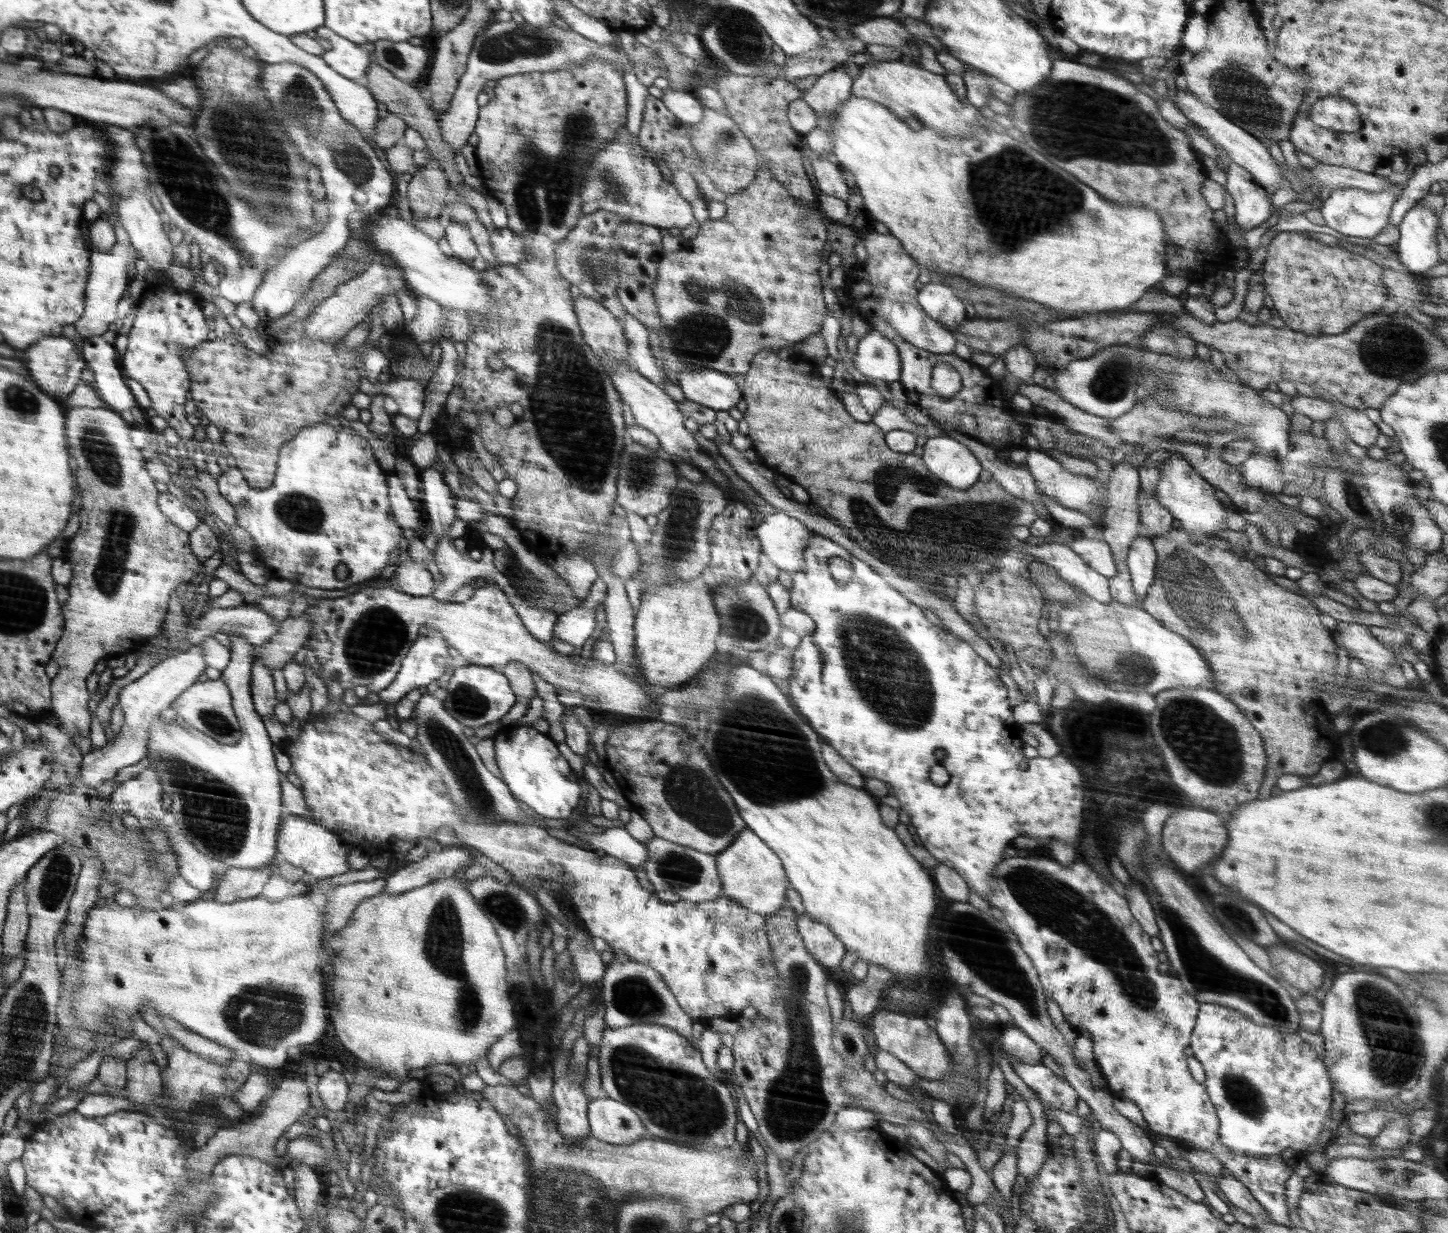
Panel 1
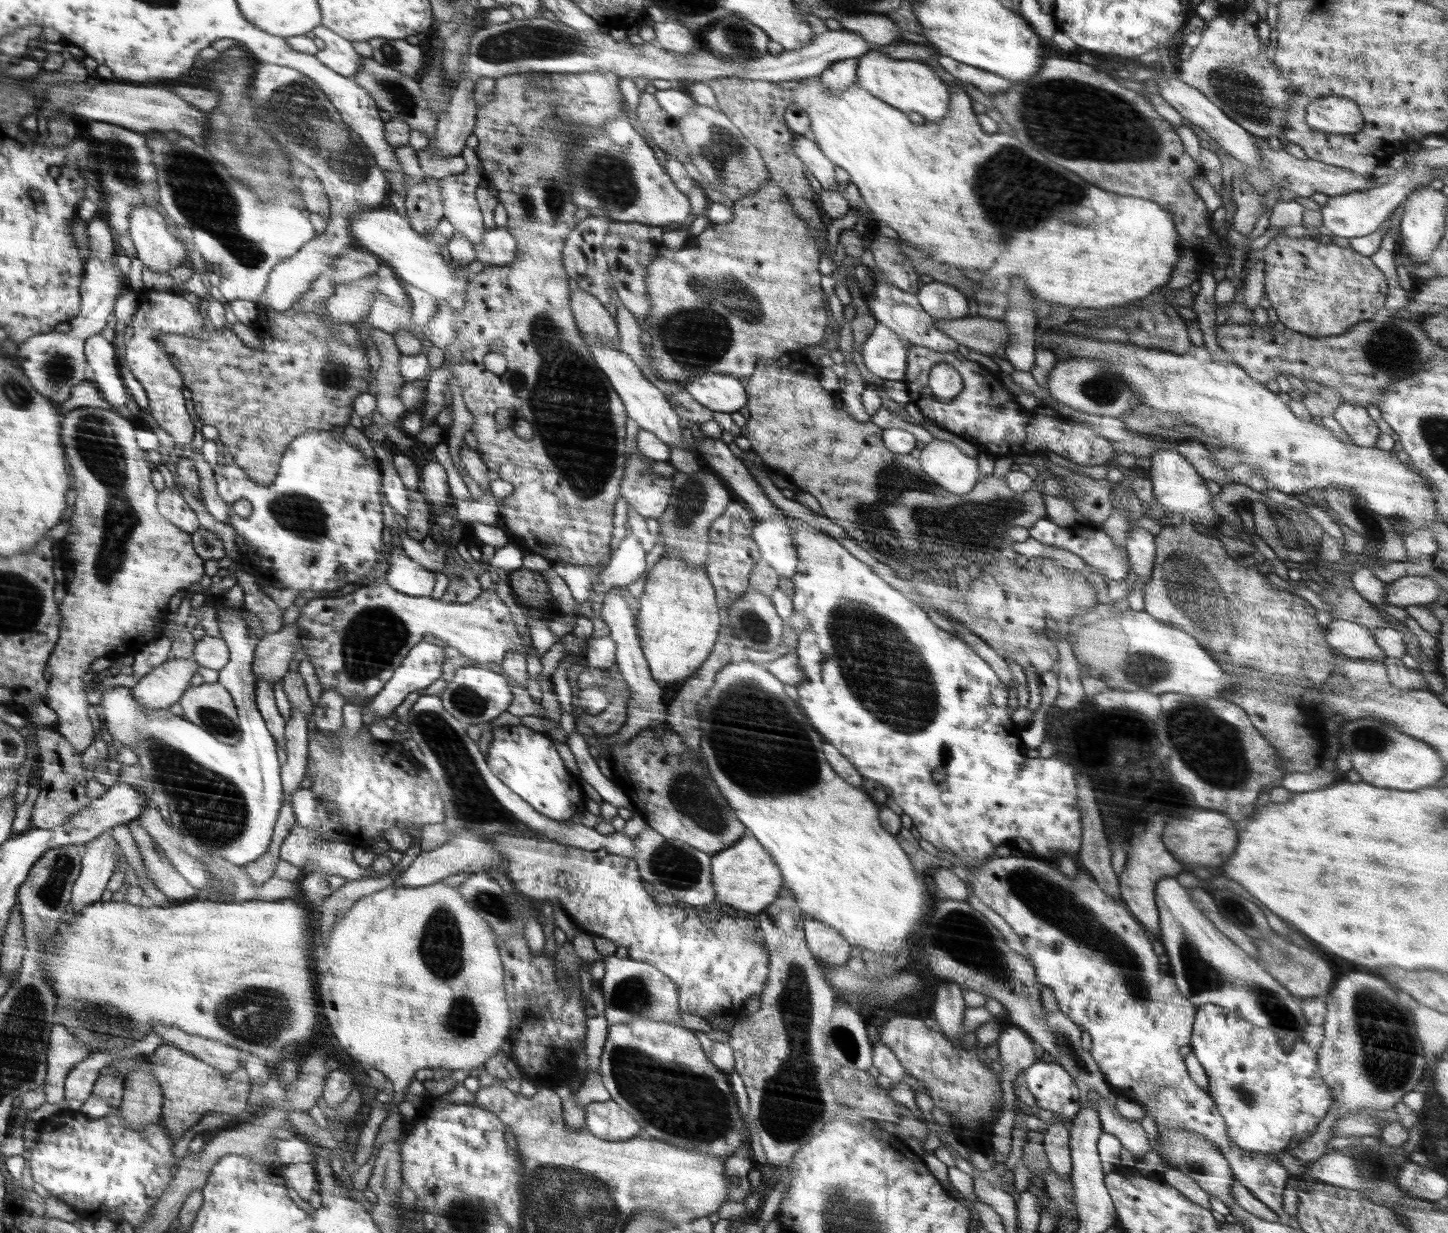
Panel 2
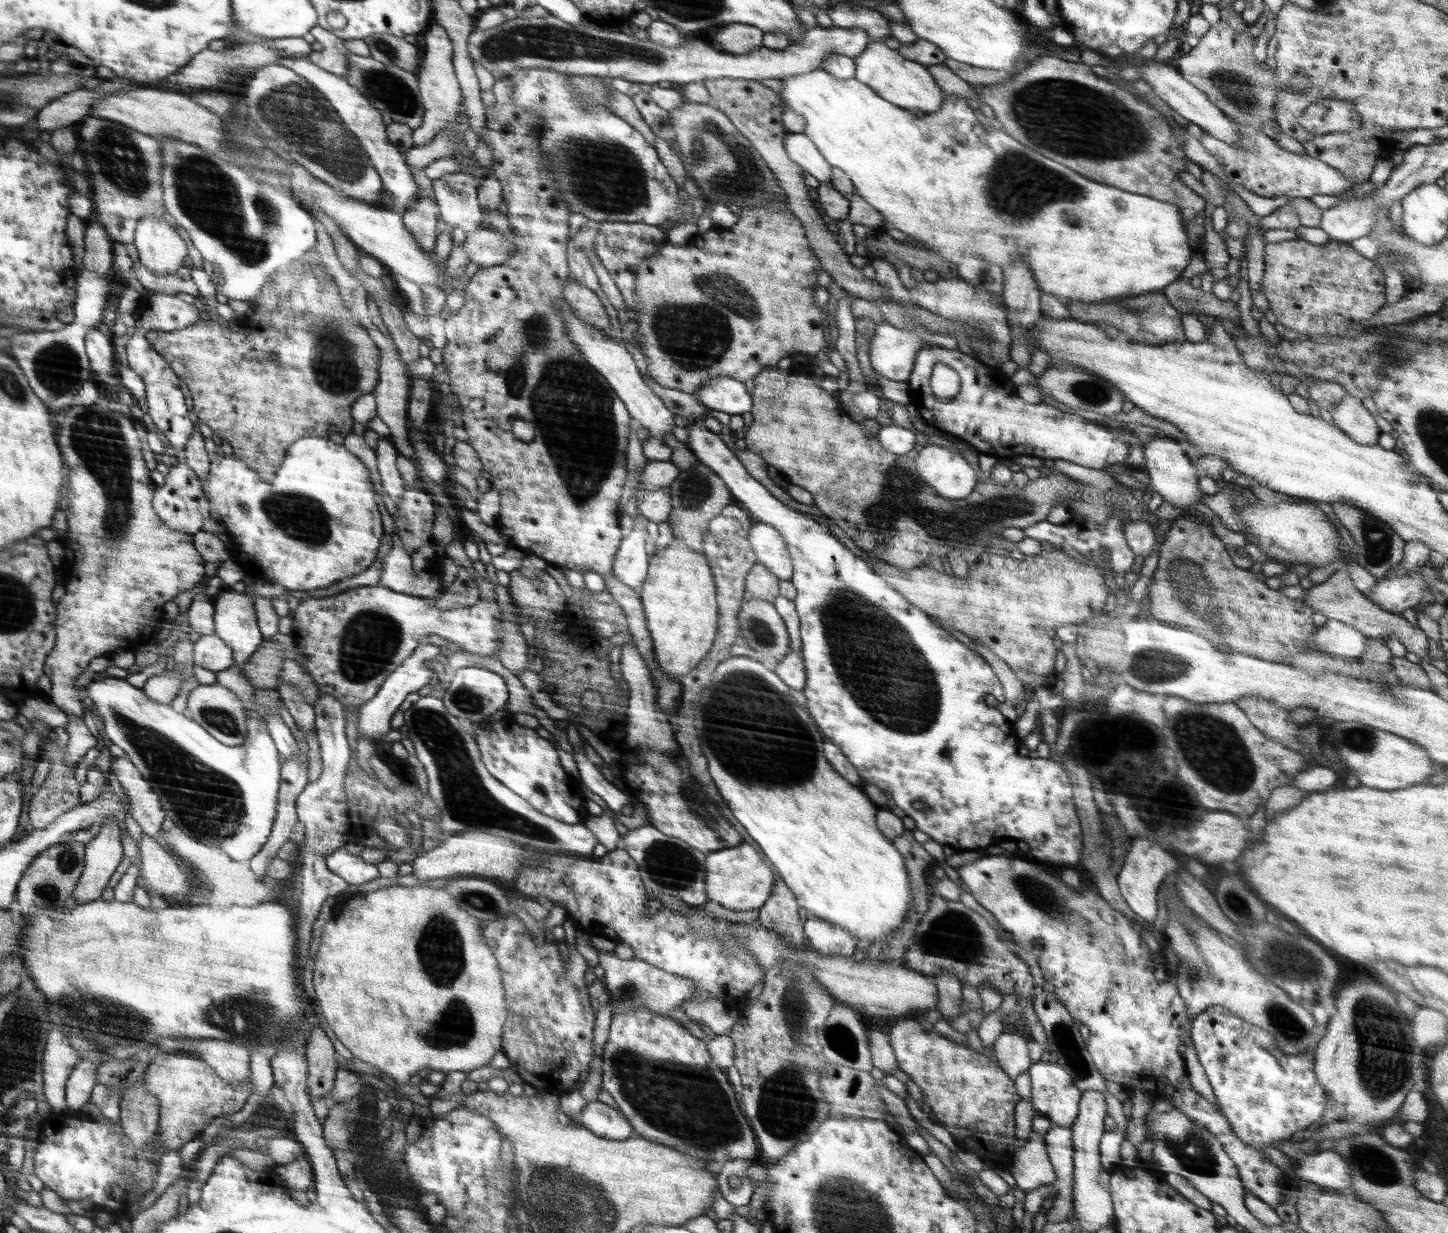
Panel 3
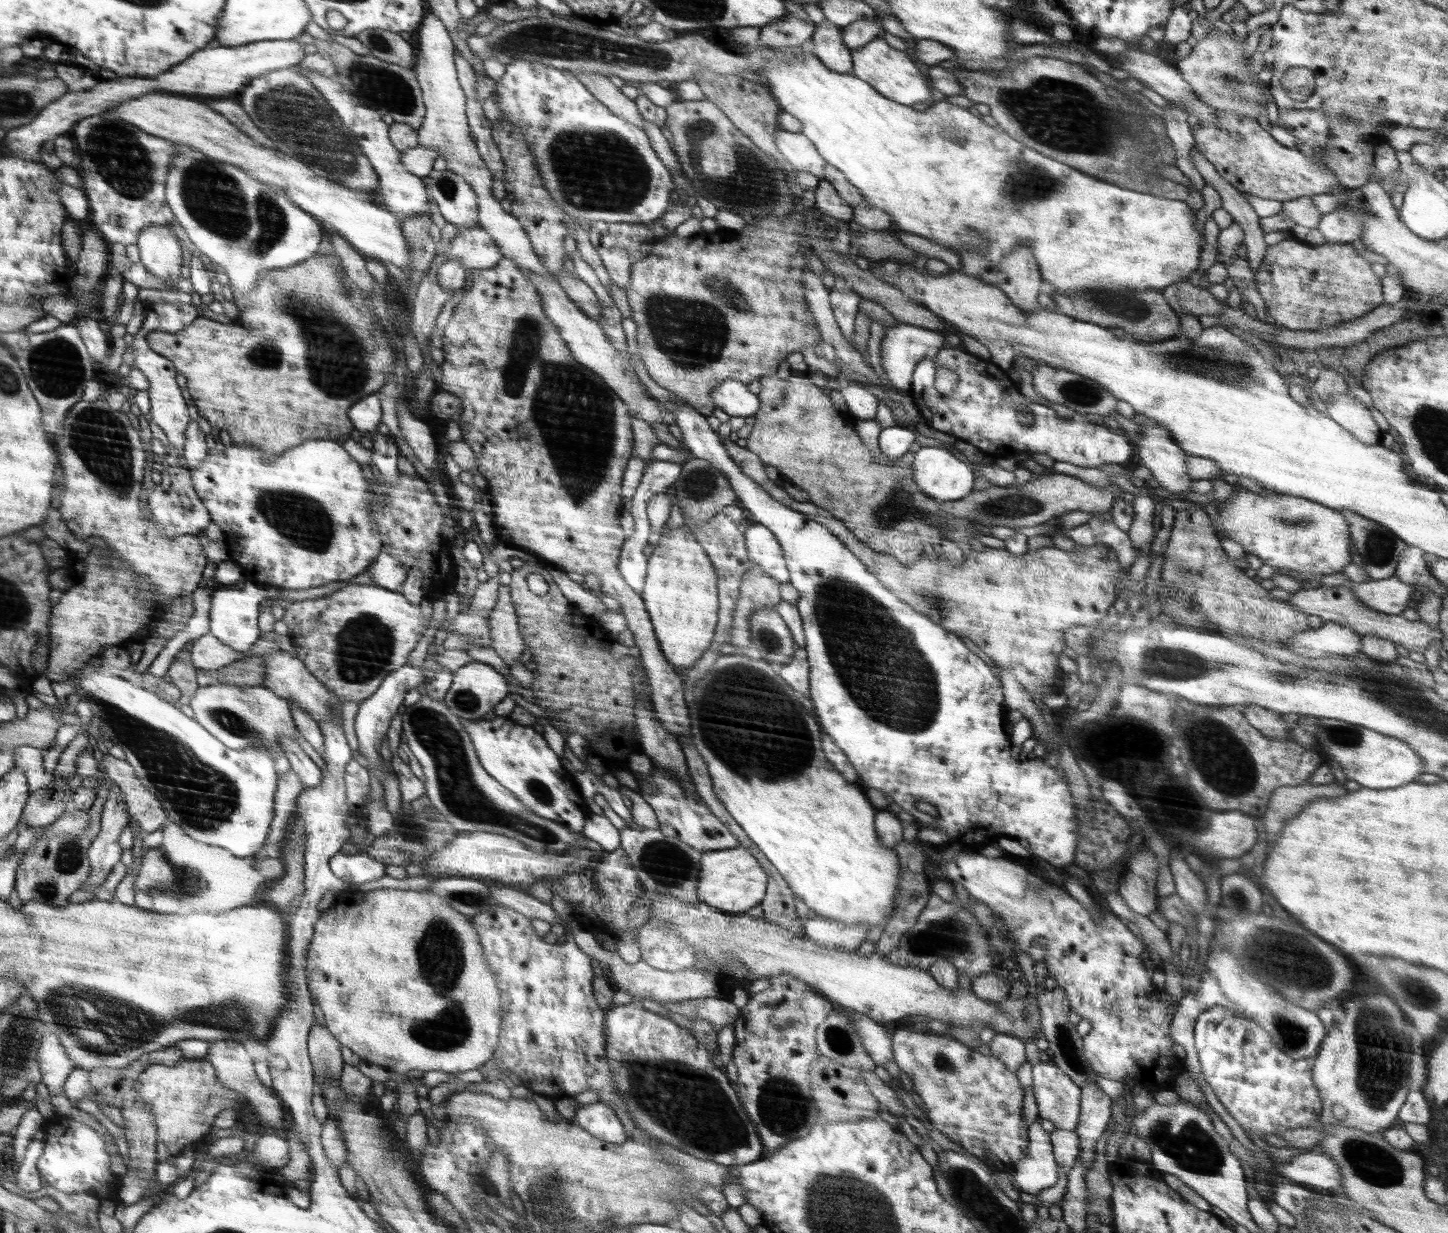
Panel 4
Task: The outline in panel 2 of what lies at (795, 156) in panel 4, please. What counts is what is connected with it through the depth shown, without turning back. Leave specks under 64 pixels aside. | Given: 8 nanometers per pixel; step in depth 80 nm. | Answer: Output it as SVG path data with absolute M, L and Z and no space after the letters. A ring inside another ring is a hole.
M798 135L793 144L793 151L804 167L812 172L812 176L819 180L823 189L840 192L835 179L836 166L826 158L810 135Z

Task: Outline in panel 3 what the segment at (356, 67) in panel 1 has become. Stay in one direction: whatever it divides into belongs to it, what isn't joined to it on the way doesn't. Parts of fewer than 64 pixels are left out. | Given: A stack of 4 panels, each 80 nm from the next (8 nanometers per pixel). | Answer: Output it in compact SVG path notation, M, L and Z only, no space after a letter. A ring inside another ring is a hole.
M318 24L310 29L310 34L323 45L323 49L321 51L312 51L307 55L308 60L332 74L346 74L347 60L345 52L348 49L344 46L343 39L338 38L332 31L324 29Z

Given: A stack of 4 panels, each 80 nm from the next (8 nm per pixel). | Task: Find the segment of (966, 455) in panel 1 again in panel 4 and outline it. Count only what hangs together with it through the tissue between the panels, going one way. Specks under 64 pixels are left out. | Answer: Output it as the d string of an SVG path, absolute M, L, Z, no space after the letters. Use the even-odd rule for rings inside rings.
M924 446L914 453L911 462L914 482L928 499L934 501L958 501L973 492L974 468L960 455L934 446Z

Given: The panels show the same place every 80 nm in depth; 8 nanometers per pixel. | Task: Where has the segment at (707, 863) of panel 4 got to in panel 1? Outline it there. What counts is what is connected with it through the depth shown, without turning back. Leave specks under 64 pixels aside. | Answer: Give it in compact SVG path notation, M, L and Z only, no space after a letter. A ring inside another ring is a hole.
M749 828L740 832L729 848L716 855L716 871L722 883L720 896L736 901L758 915L776 914L787 901L786 890L791 887L782 861Z

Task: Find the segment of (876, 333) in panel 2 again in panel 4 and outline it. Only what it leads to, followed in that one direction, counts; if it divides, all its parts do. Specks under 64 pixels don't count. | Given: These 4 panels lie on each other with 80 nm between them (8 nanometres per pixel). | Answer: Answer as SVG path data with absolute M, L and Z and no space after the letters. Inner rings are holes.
M906 323L888 326L886 335L881 340L880 357L882 368L893 387L900 392L910 392L910 384L916 366L924 357L935 358L941 348L948 346L943 332L933 331Z

